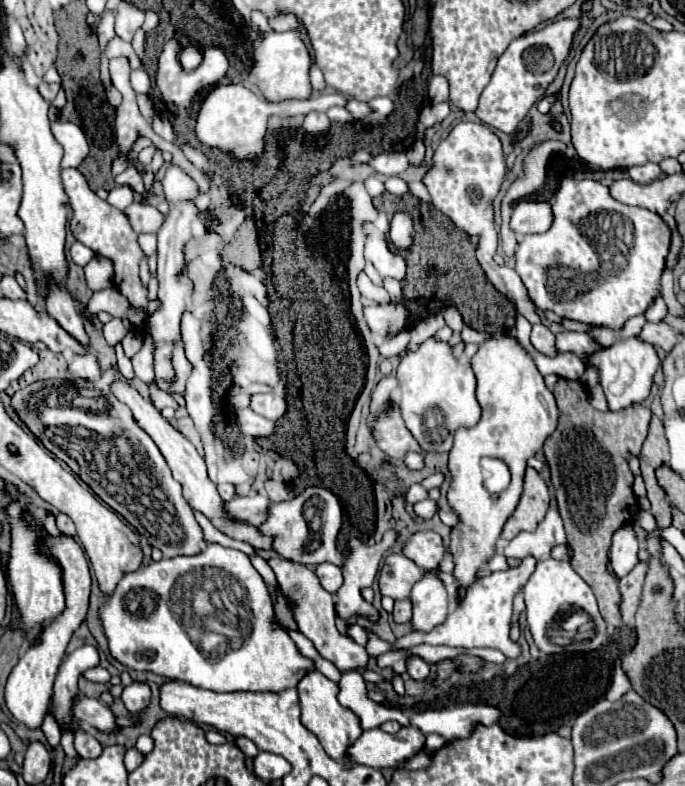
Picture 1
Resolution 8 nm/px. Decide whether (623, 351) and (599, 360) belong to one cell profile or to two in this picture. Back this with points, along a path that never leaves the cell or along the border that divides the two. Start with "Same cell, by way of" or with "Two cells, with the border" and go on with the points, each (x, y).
Same cell, by way of (611, 352)

